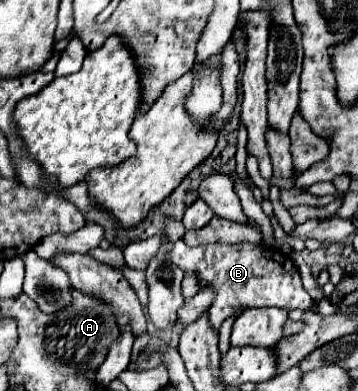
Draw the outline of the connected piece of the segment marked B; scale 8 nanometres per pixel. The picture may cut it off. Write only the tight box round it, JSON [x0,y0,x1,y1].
[169,238,313,332]

